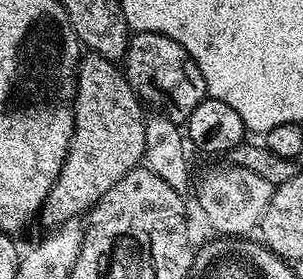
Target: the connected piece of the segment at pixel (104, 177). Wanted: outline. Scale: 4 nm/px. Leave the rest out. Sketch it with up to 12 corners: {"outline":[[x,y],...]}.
{"outline":[[77,62],[69,154],[40,224],[88,214],[145,156],[124,72]]}

